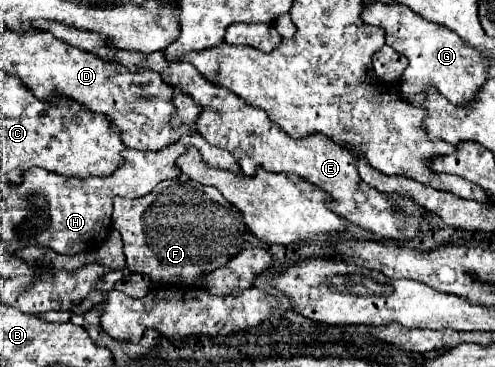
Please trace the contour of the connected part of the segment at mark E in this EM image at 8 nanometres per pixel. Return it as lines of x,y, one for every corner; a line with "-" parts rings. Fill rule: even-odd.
36,20
32,24
72,46
78,46
86,52
96,54
102,60
108,60
108,62
116,60
118,64
126,66
130,72
136,72
136,70
158,72
166,84
176,86
182,94
190,96
194,102
198,102
202,106
202,112
196,120
198,132
202,128
202,138
206,138
206,142
212,142
214,146
218,144
220,148
228,150
236,158
236,162
240,164
240,168
246,176
252,176
256,172
256,168
260,168
260,166
268,172
284,172
284,174
292,172
292,174
300,176
302,180
324,190
330,196
330,210
336,210
336,214
344,216
352,224
360,224
362,228
366,228
368,232
372,232
380,238
392,238
392,240
414,238
420,234
418,228
430,220
430,212
424,212
422,206
418,206
416,202
410,202
410,198
402,198
400,194
390,194
390,196
378,194
378,190
366,186
358,176
354,156
346,148
336,146
334,142
330,142
330,138
326,138
322,134
310,134
300,140
288,138
284,130
272,126
272,122
268,120
264,110
246,106
234,94
228,94
228,90
212,86
188,62
168,62
162,52
142,54
142,52
130,52
130,50
116,50
116,48
108,46
108,40
104,36
100,36
96,32
76,30
62,22

